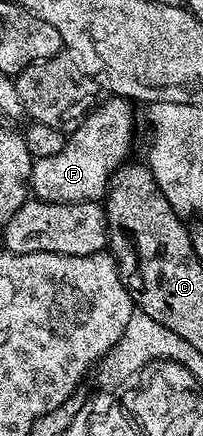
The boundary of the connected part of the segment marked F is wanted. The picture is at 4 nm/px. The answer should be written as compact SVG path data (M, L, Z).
M127 99L106 100L97 103L96 107L75 125L73 132L76 133L65 139L58 154L52 154L50 158L33 159L30 192L35 199L55 204L103 201L112 175L131 157L128 155L132 152L132 139L136 136L133 105Z

